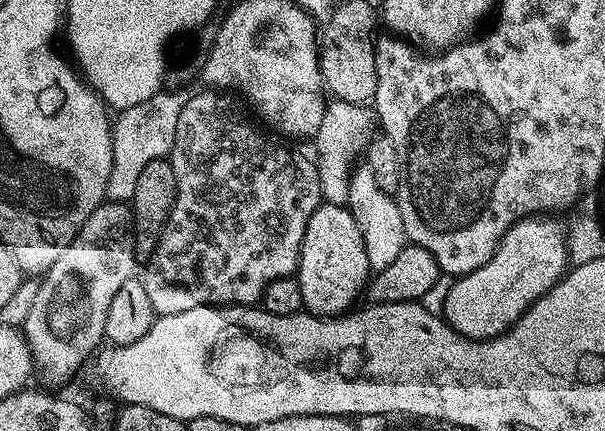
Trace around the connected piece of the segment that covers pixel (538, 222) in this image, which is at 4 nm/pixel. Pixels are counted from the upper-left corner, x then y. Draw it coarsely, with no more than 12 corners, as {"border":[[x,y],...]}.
{"border":[[553,215],[518,220],[444,319],[470,340],[511,328],[568,271]]}

